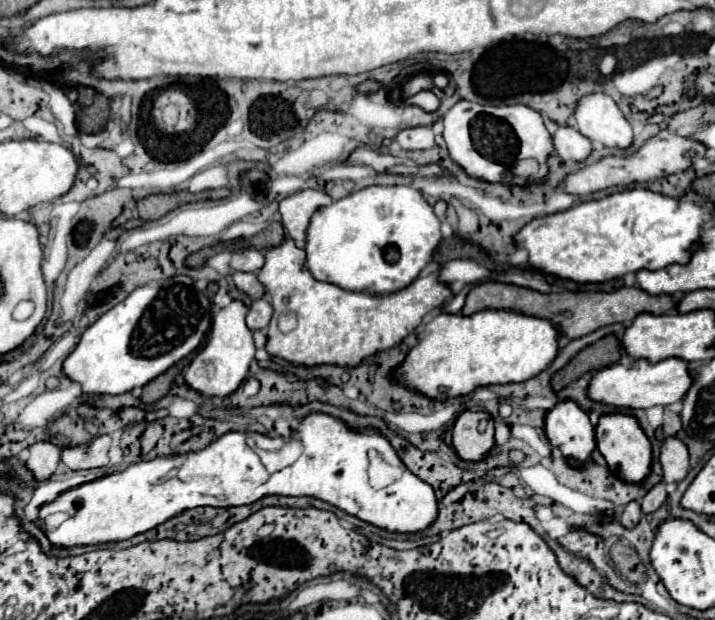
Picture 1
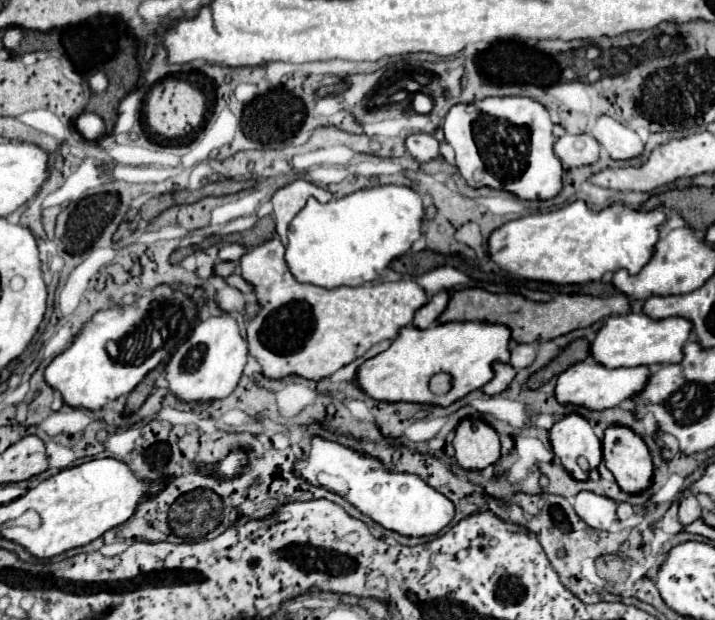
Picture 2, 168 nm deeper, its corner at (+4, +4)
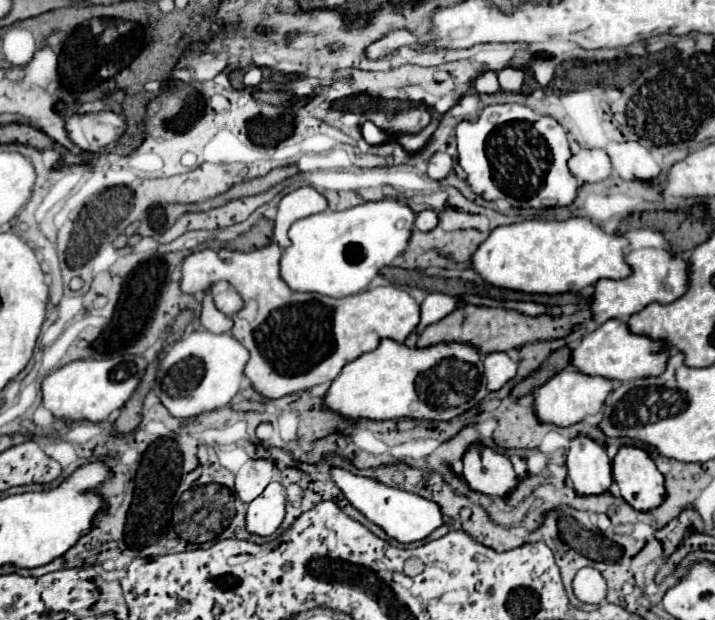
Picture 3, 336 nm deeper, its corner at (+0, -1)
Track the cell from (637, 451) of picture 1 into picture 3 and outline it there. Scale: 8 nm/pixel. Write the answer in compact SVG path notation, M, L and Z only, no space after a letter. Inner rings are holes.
M636 446L618 450L612 462L614 480L622 498L636 510L648 512L664 500L664 476L658 472L650 454Z

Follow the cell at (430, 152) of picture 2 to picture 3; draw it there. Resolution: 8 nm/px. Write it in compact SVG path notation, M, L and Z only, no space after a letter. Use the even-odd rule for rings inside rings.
M436 152L428 160L428 176L434 180L442 180L444 176L448 176L450 170L452 170L452 158L444 152Z

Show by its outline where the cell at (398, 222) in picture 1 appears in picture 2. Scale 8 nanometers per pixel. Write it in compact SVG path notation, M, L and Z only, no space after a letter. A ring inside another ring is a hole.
M402 185L362 189L328 203L310 199L290 223L284 259L300 283L324 289L372 283L378 271L388 269L392 259L404 255L410 245L422 237L422 219L422 197Z

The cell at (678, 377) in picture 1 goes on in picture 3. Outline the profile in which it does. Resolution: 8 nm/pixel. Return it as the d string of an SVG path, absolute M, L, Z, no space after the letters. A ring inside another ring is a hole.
M568 366L562 372L558 372L554 378L550 378L544 386L538 388L538 398L534 402L536 416L540 422L550 422L556 426L576 424L576 422L584 420L584 416L598 414L602 410L606 398L610 396L610 390L614 390L612 380L600 378L600 376L588 376L588 374L582 374L580 370L576 370L574 366Z

